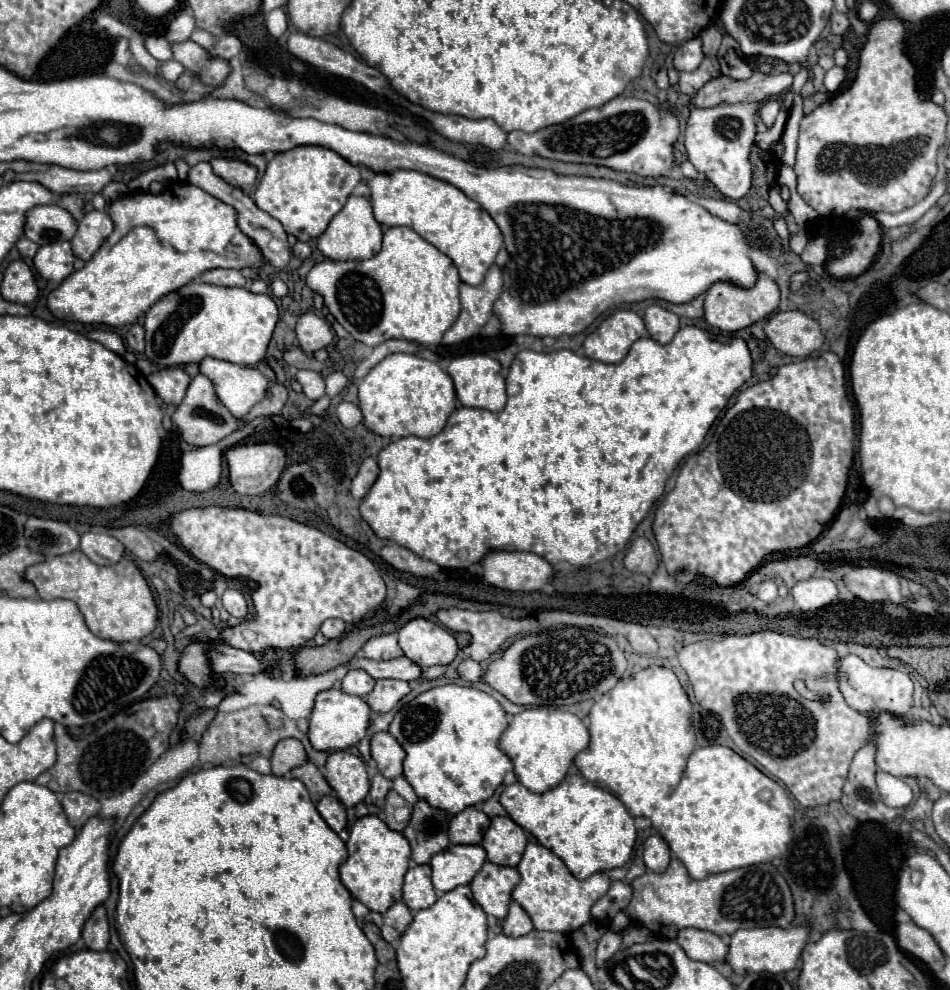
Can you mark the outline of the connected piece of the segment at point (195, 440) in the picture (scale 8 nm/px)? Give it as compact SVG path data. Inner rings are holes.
M197 374L191 380L185 398L175 408L171 420L179 428L183 442L187 442L191 446L219 444L223 438L227 438L231 432L235 432L239 428L239 420L221 404L221 400L217 400L217 394L215 394L215 388L213 388L211 380L207 376L203 376L203 374Z

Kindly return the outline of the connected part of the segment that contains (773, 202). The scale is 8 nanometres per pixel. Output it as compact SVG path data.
M778 187L771 188L768 202L777 212L782 214L787 212L787 203L781 198Z

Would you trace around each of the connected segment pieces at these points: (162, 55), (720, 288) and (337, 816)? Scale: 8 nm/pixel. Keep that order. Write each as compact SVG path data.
M149 36L149 38L145 38L145 48L157 62L169 62L173 58L171 44L163 36Z
M757 272L757 282L751 288L741 288L741 286L731 284L731 282L715 282L707 290L705 318L711 326L717 326L725 332L737 332L741 328L751 326L757 320L771 316L777 310L779 300L781 300L781 294L779 294L777 282L773 278L769 278L765 272Z
M333 794L323 796L317 804L317 810L323 816L323 820L329 824L329 828L333 828L335 832L341 832L345 828L345 824L347 824L345 808Z

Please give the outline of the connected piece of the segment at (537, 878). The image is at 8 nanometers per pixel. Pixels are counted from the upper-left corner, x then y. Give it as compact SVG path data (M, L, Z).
M529 842L525 854L517 866L521 874L521 882L513 890L513 900L529 914L535 930L549 930L549 932L573 932L579 930L583 924L591 920L591 906L597 898L601 898L611 880L605 872L597 872L587 880L577 880L563 860L555 856L549 848Z

